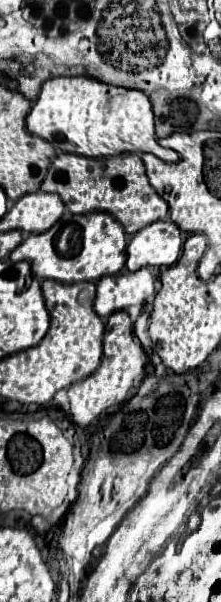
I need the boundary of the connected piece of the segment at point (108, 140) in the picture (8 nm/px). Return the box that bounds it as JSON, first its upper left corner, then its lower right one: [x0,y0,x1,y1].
[26,76,178,162]

